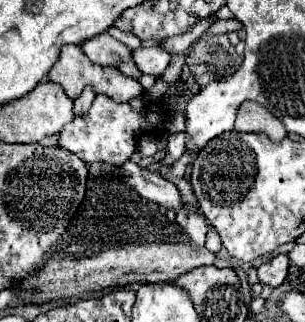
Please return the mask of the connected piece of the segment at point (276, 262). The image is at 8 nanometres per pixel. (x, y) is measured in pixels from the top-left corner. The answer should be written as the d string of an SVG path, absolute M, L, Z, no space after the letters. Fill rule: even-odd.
M277 255L269 261L265 261L259 269L257 269L257 277L263 285L269 287L279 287L285 277L287 277L287 269L289 269L289 259L287 255Z

